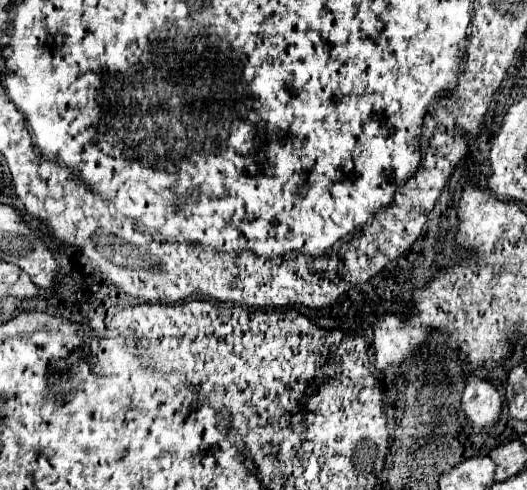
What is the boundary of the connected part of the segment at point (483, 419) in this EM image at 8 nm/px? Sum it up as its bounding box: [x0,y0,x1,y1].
[461,374,501,430]

